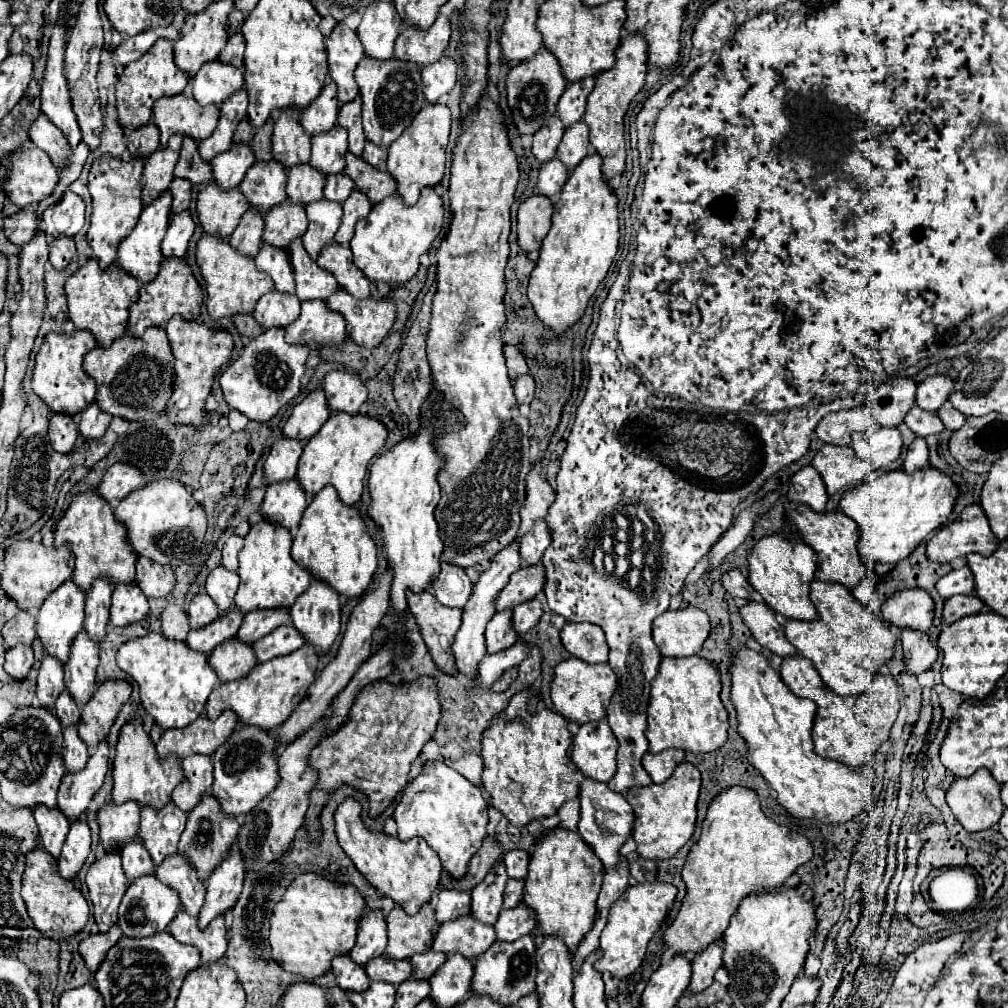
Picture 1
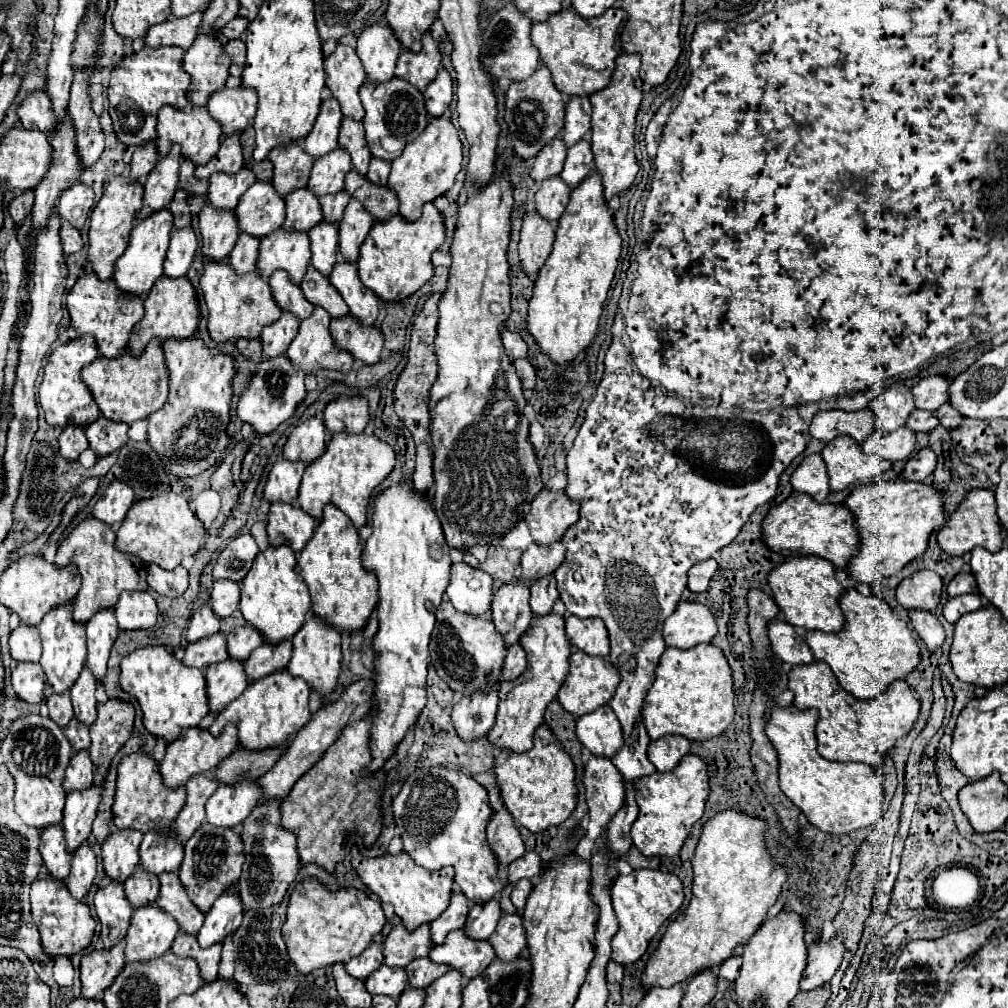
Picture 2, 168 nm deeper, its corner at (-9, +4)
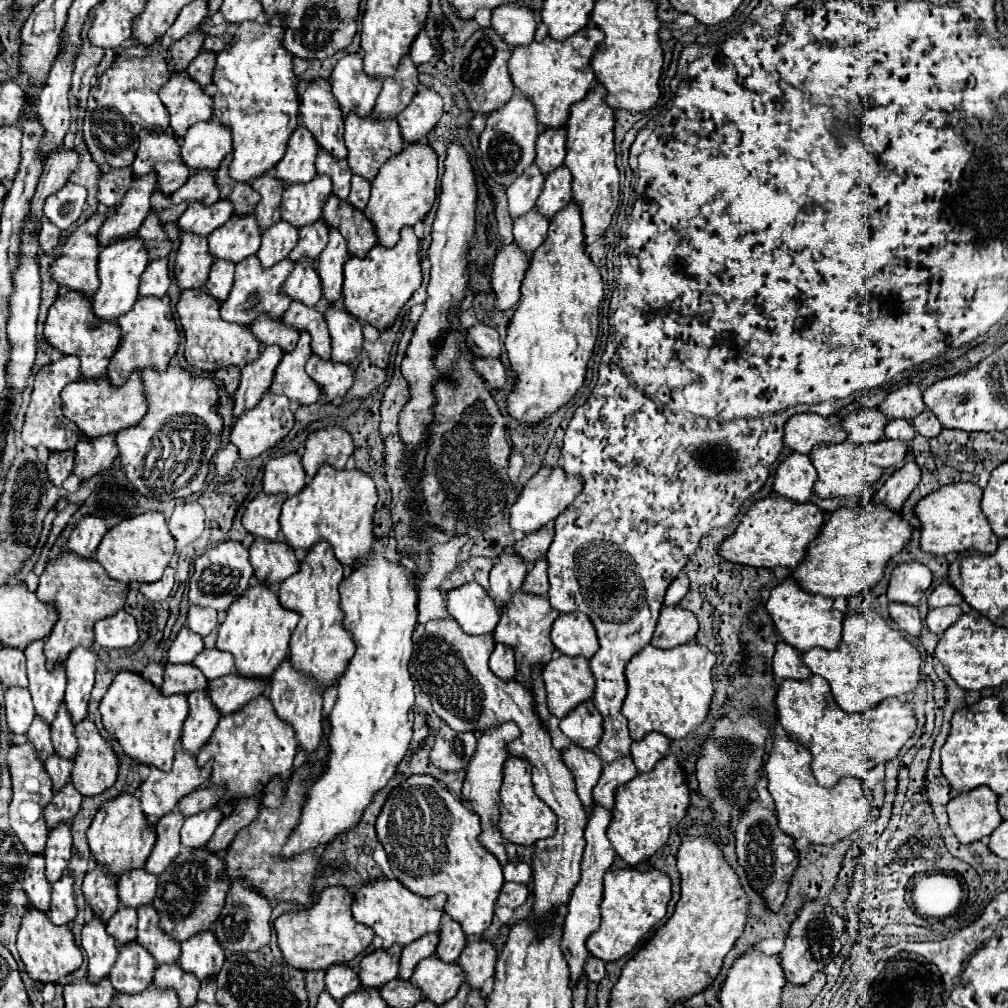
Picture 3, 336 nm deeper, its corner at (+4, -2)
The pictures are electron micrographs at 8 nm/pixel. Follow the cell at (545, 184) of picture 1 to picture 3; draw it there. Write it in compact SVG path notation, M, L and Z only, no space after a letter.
M534 207L522 217L514 219L514 241L526 251L532 253L542 245L548 231L548 219Z

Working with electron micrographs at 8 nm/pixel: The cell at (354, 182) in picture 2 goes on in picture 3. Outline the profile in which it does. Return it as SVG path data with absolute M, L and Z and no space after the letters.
M330 193L328 201L324 203L322 219L326 219L330 227L340 229L348 243L350 255L364 257L376 245L376 227L372 227L372 221L364 215L364 211L358 211L356 207L348 205L348 201L338 199L334 193Z

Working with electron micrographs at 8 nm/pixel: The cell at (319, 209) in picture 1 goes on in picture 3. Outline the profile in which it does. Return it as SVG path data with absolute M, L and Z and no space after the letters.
M302 257L300 261L296 261L294 271L284 283L284 291L292 299L300 299L304 305L316 307L322 299L322 285L320 275L316 273L316 261L310 257Z

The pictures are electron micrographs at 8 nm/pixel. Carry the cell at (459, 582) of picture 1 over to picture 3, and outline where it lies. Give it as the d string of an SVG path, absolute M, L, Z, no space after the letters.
M464 583L446 593L448 613L470 635L492 633L498 625L500 613L488 593L476 583Z

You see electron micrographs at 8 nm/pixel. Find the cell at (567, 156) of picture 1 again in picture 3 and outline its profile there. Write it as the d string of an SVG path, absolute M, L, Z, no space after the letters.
M560 165L552 173L548 173L536 207L540 209L540 213L546 213L546 217L550 219L570 201L572 201L572 173L568 171L566 165Z

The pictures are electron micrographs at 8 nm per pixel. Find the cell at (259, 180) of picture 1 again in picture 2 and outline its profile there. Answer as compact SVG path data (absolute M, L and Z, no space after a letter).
M255 181L241 197L241 203L235 207L235 217L239 233L263 239L283 225L285 201L277 195L271 183Z

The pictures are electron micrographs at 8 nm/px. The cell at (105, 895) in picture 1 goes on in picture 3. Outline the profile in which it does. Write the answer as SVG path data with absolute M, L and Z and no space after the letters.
M94 915L82 929L82 947L88 953L88 979L98 983L104 979L116 961L116 939L106 931L106 923Z

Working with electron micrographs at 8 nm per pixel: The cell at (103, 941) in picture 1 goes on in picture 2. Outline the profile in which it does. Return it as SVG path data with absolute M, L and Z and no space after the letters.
M121 941L109 951L93 951L91 955L83 955L81 959L81 997L83 999L99 999L107 987L113 985L113 979L125 967L123 959L125 943Z

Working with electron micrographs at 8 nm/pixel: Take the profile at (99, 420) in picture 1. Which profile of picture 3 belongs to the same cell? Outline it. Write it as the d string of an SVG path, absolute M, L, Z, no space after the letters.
M114 435L108 437L80 437L76 445L76 465L74 475L80 481L108 469L118 457L118 447Z

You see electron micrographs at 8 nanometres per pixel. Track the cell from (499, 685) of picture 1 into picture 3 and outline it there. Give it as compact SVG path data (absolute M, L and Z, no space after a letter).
M496 643L494 653L490 655L490 669L496 677L510 681L516 673L516 661L514 661L514 649L506 647L502 643Z

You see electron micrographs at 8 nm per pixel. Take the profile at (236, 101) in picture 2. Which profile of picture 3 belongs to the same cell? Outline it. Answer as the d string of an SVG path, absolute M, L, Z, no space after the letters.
M200 121L182 139L182 161L192 169L218 169L220 161L232 151L232 129L220 121Z

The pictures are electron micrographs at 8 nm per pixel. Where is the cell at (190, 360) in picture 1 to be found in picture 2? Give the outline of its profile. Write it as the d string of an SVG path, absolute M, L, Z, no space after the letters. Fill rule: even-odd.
M199 337L167 339L163 343L163 353L171 383L171 399L161 411L155 411L147 417L147 441L161 457L161 463L165 463L169 475L187 479L201 475L209 467L217 465L217 461L231 445L227 425L235 367L233 357L213 355ZM179 387L185 389L181 397L177 395Z

